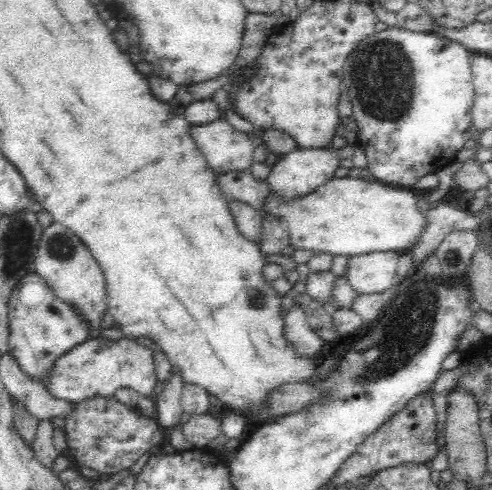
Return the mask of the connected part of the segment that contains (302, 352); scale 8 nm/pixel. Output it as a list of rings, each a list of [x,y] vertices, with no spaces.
[[[299,304],[292,305],[284,317],[285,339],[291,342],[297,356],[317,356],[325,343],[309,326]]]

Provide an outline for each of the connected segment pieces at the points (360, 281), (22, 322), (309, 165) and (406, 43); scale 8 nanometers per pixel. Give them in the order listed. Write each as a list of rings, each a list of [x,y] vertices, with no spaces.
[[[376,251],[347,260],[345,277],[358,295],[384,292],[394,284],[400,252]]]
[[[34,270],[25,274],[13,288],[9,301],[9,354],[18,359],[22,371],[45,384],[53,362],[89,338],[90,323],[62,302],[48,283]]]
[[[294,147],[289,153],[284,153],[277,159],[278,161],[272,165],[272,172],[266,182],[271,192],[280,195],[282,199],[293,199],[318,190],[322,184],[334,178],[341,161],[337,149],[318,147]]]
[[[398,25],[390,26],[380,32],[375,32],[371,36],[364,38],[358,44],[358,47],[348,56],[343,66],[341,93],[350,100],[353,109],[353,116],[357,128],[357,146],[364,149],[367,156],[367,168],[371,172],[370,177],[377,182],[392,187],[412,187],[422,177],[435,174],[455,161],[456,153],[464,148],[467,140],[473,138],[476,132],[474,122],[471,116],[472,108],[474,107],[474,86],[471,76],[471,60],[472,53],[458,42],[445,37],[440,37],[431,33],[414,32],[400,28]]]

